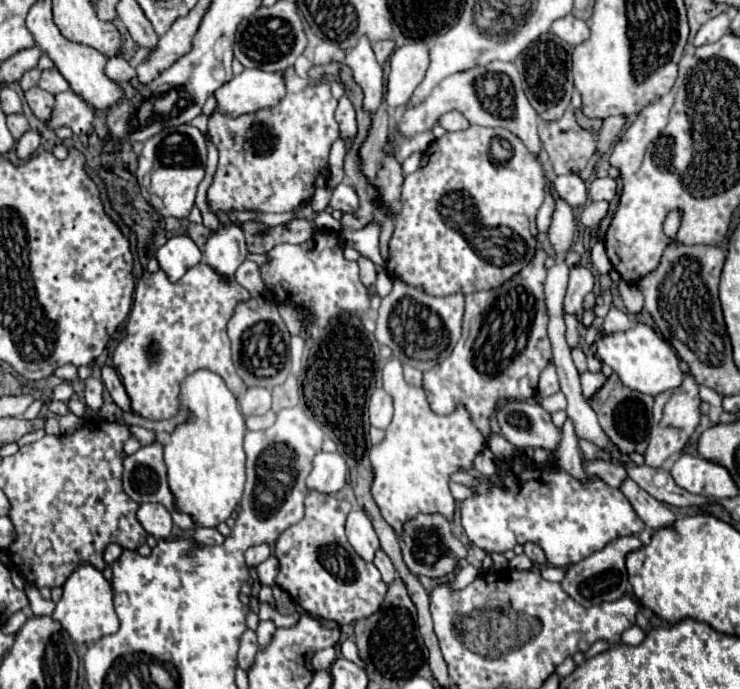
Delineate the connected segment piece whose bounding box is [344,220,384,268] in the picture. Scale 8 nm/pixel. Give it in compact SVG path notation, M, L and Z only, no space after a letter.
M374 220L370 224L366 224L362 230L358 232L346 232L344 240L346 244L350 244L354 250L358 250L362 256L370 258L376 268L384 268L384 258L380 256L380 224Z

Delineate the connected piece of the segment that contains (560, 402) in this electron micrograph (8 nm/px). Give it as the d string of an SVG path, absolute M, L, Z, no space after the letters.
M560 391L554 396L546 397L541 400L542 407L549 413L554 413L559 410L565 410L567 407L567 400L564 394Z

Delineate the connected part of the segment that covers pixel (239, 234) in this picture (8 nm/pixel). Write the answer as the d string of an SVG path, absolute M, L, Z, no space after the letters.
M236 222L220 224L204 246L206 264L210 264L218 274L226 274L228 278L234 278L234 272L246 260L246 254L248 250L244 232Z

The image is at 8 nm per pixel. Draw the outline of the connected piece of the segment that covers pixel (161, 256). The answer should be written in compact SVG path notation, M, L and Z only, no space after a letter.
M172 236L170 242L156 250L156 258L168 278L176 282L186 274L188 268L196 266L202 260L202 252L194 240L190 240L190 236Z

